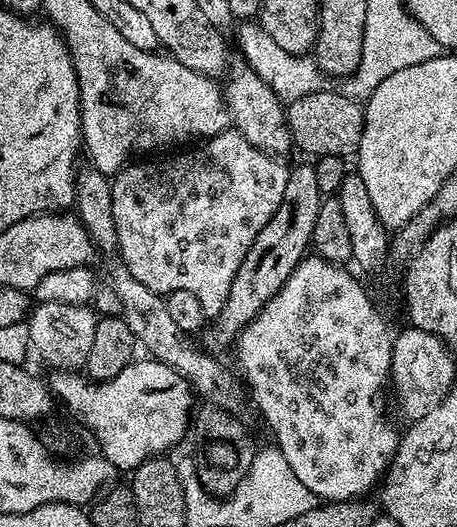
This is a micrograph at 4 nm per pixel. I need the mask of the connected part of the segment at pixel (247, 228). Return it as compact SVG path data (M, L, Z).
M236 130L220 132L215 138L206 139L200 146L190 147L189 150L190 152L186 156L173 156L170 160L163 161L162 164L130 162L116 176L112 177L113 210L115 228L118 230L119 260L139 282L147 286L148 290L160 294L174 292L177 288L191 290L191 294L195 294L195 298L199 298L202 313L206 317L212 318L219 314L219 310L223 310L223 302L227 302L227 294L231 290L235 270L239 270L239 266L243 262L243 254L247 254L247 250L251 250L251 242L255 242L255 234L259 234L259 230L263 230L263 226L267 226L271 214L275 214L279 201L283 198L283 189L287 186L289 168L281 165L282 161L278 157L270 156L269 153L253 146L251 142L247 142L247 138L243 138L243 134Z

